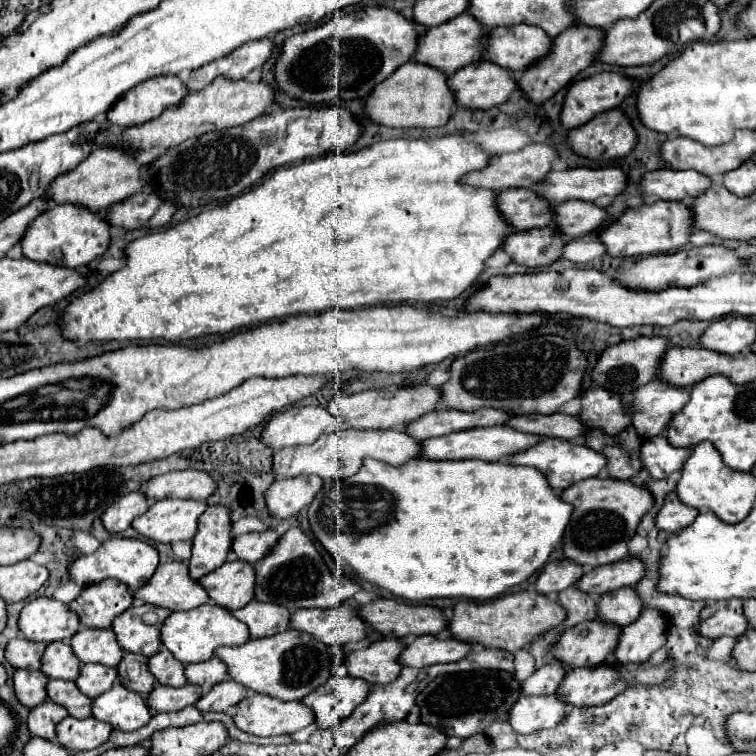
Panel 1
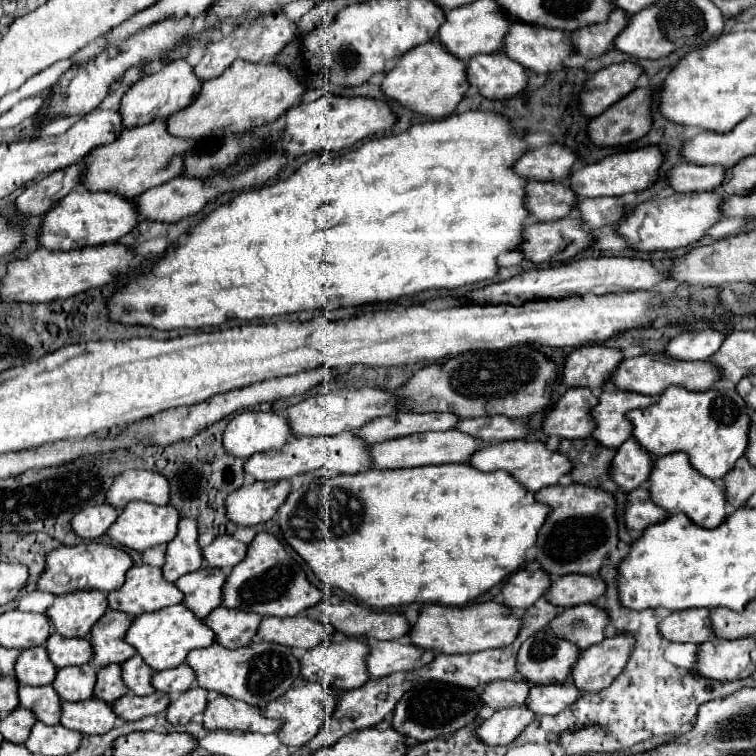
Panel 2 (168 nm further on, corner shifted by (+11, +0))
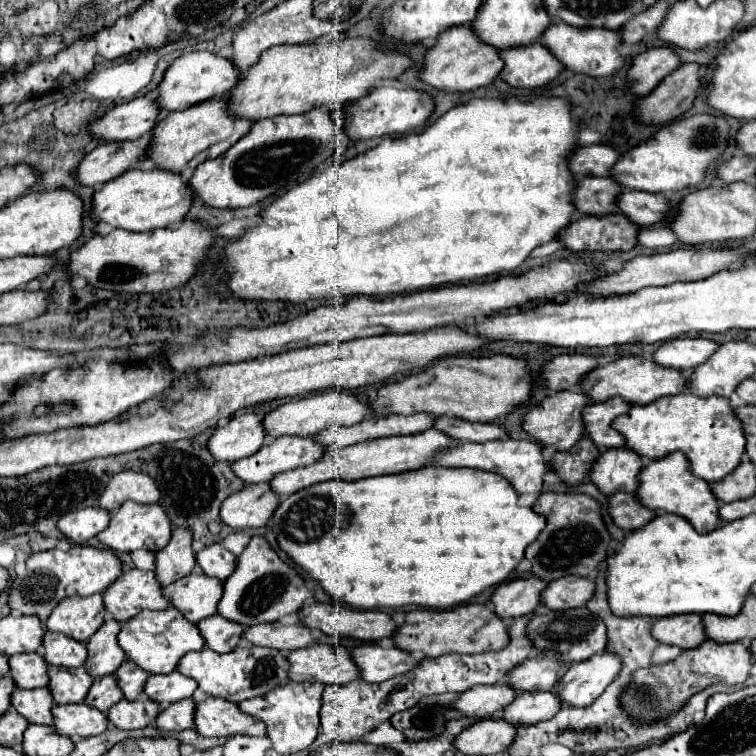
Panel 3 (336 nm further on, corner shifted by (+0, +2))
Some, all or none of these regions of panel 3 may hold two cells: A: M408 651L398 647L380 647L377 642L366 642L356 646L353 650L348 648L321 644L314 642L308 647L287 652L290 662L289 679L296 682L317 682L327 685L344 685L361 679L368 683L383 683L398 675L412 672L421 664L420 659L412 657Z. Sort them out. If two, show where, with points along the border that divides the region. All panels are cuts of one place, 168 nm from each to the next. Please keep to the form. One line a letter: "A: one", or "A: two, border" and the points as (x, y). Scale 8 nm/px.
A: two, border (351, 650), (351, 656), (359, 668), (361, 678)

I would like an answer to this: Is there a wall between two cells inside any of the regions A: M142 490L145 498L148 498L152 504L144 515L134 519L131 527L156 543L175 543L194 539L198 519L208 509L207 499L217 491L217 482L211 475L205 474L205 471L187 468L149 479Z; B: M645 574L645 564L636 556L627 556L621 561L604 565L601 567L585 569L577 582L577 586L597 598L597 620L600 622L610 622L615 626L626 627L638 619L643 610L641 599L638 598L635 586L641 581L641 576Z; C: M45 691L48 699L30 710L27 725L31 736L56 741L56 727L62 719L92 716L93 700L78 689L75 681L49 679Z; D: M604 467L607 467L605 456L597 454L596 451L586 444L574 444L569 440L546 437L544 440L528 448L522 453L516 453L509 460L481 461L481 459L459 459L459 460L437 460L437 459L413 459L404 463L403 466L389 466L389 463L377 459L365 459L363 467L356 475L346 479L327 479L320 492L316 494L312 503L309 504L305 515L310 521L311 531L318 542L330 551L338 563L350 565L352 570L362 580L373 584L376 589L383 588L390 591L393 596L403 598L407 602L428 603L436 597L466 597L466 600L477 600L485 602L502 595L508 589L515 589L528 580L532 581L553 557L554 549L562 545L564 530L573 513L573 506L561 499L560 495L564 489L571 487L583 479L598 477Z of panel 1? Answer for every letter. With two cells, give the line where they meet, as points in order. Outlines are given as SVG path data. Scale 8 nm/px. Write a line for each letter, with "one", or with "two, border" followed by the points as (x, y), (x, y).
A: two, border (206, 500), (169, 497), (152, 503)
B: two, border (633, 589), (629, 585), (623, 586), (604, 592), (597, 598)
C: two, border (48, 699), (59, 703), (69, 715)
D: two, border (508, 461), (533, 466), (544, 475), (544, 478), (551, 486), (560, 492)

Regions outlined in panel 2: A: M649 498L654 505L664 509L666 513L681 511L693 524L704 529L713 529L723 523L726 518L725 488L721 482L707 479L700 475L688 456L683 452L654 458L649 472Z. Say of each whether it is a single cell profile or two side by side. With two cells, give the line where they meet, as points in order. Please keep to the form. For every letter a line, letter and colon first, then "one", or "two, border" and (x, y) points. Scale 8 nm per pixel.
A: one

